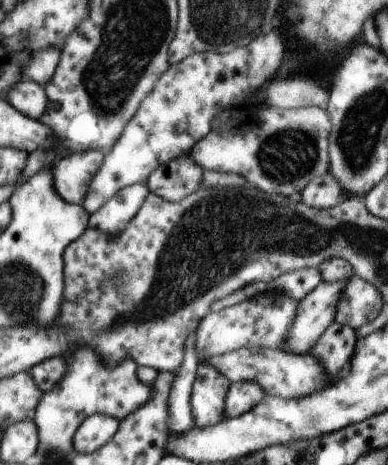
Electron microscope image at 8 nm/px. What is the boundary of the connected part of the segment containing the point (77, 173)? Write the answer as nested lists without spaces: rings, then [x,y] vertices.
[[[100,150],[78,152],[60,159],[52,169],[54,189],[68,203],[82,205],[89,193],[94,175],[102,167],[104,152]]]

